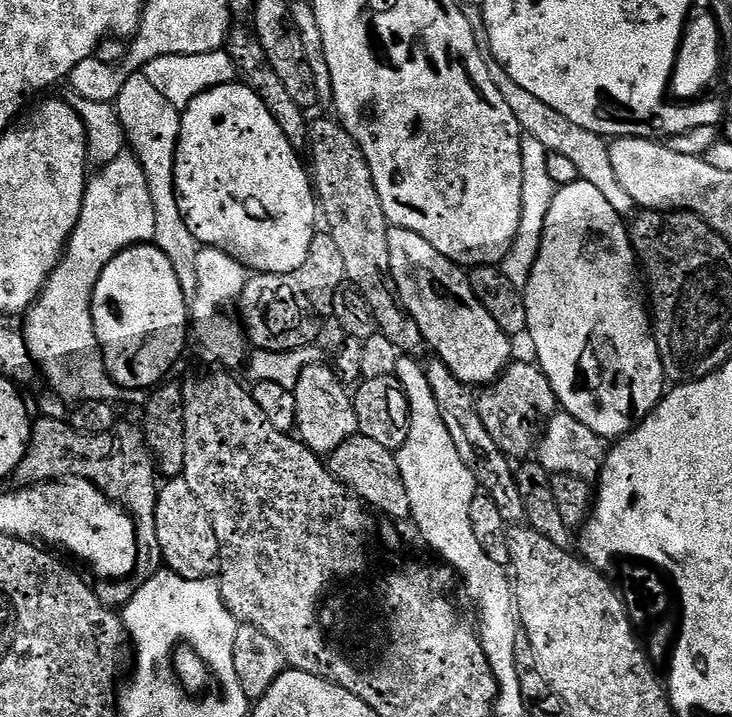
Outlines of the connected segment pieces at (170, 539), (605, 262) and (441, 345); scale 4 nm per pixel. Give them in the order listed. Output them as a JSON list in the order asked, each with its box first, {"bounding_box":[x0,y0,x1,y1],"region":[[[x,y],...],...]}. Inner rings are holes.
[{"bounding_box":[154,478,220,580],"region":[[[176,478],[159,489],[156,498],[156,527],[154,537],[169,569],[191,580],[198,580],[209,575],[217,567],[220,547],[214,534],[214,526],[194,490],[183,478]]]},{"bounding_box":[522,179,666,438],"region":[[[578,179],[572,184],[557,187],[554,202],[550,202],[550,214],[546,214],[546,226],[542,234],[538,258],[534,262],[534,270],[528,279],[528,287],[523,289],[522,292],[526,318],[528,319],[526,336],[527,339],[532,339],[532,348],[536,351],[535,363],[539,364],[541,370],[546,374],[559,407],[570,413],[574,418],[581,420],[586,426],[590,426],[590,430],[594,430],[594,434],[598,434],[601,438],[627,436],[640,421],[646,419],[655,410],[656,405],[660,402],[660,397],[666,391],[666,377],[660,351],[658,350],[656,334],[652,330],[652,318],[645,301],[644,304],[640,301],[640,292],[636,289],[638,261],[636,252],[632,249],[629,225],[626,220],[624,224],[624,220],[625,217],[617,212],[614,206],[610,206],[610,202],[606,202],[602,190],[598,190],[598,186],[590,186],[590,182]]]},{"bounding_box":[388,227,513,386],"region":[[[389,227],[388,245],[396,291],[414,322],[418,322],[425,345],[436,351],[433,352],[435,359],[442,361],[466,385],[487,386],[497,380],[513,359],[513,341],[494,322],[469,274],[464,273],[467,271],[438,254],[438,250],[434,250],[426,238],[414,234],[414,230]]]}]

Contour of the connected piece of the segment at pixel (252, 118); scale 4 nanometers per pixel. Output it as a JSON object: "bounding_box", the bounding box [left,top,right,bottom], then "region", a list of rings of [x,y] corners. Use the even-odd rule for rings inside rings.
{"bounding_box":[174,82,318,275],"region":[[[233,82],[218,85],[216,88],[206,89],[198,94],[183,109],[180,117],[180,141],[176,147],[176,161],[174,162],[174,182],[176,183],[176,195],[180,197],[180,209],[184,215],[186,226],[190,234],[194,234],[197,245],[217,248],[223,252],[229,252],[236,257],[236,261],[244,265],[253,273],[266,273],[290,275],[299,273],[302,262],[306,262],[306,253],[310,250],[310,242],[318,231],[318,201],[314,191],[314,185],[310,179],[309,169],[299,160],[297,149],[286,138],[282,126],[272,117],[272,111],[264,105],[262,98],[252,88],[243,82]]]}

